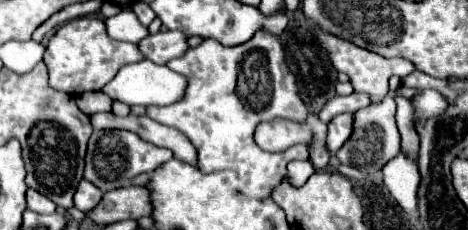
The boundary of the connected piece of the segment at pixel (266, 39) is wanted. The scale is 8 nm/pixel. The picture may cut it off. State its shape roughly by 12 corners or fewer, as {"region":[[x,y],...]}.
{"region":[[280,38],[204,40],[146,116],[180,130],[202,172],[234,170],[264,200],[306,144],[266,152],[260,122],[304,122]]}

